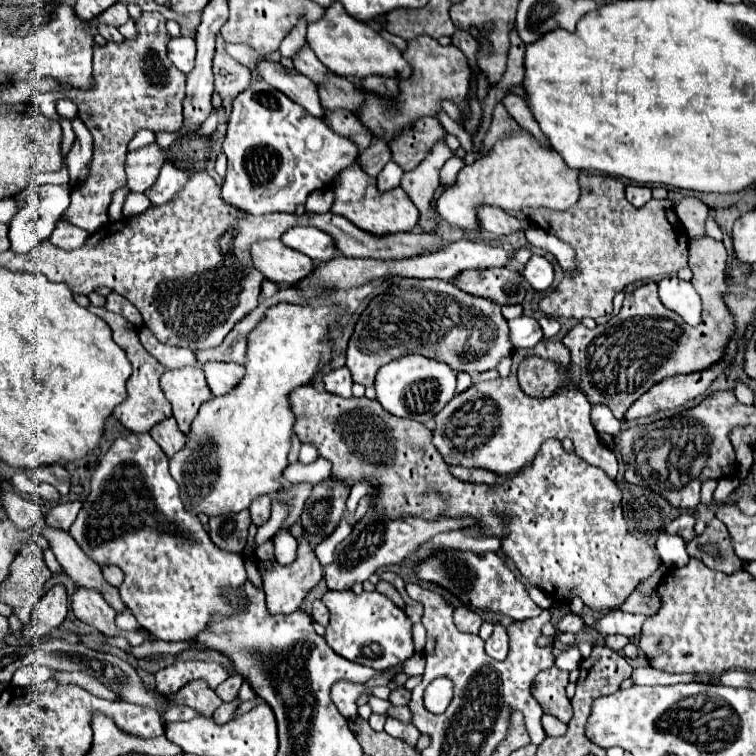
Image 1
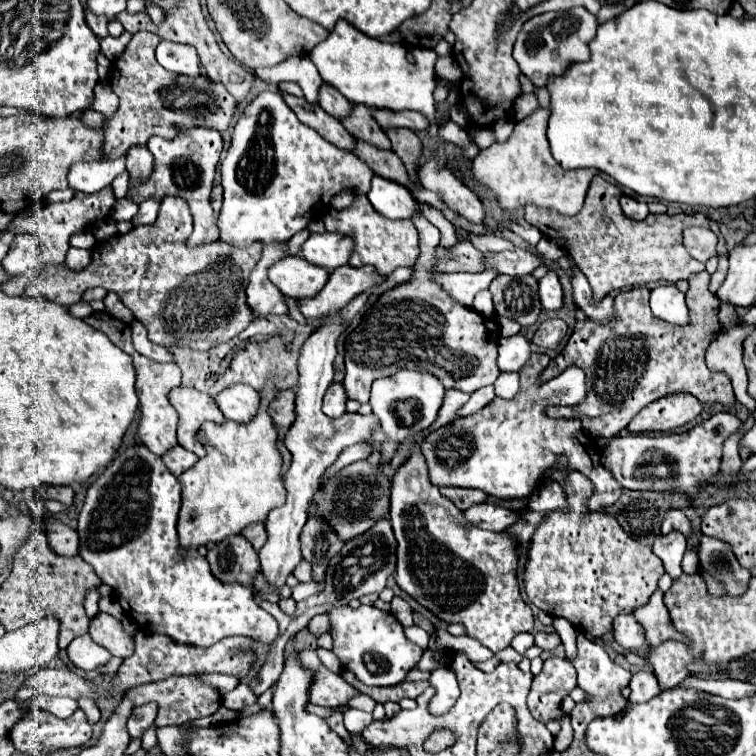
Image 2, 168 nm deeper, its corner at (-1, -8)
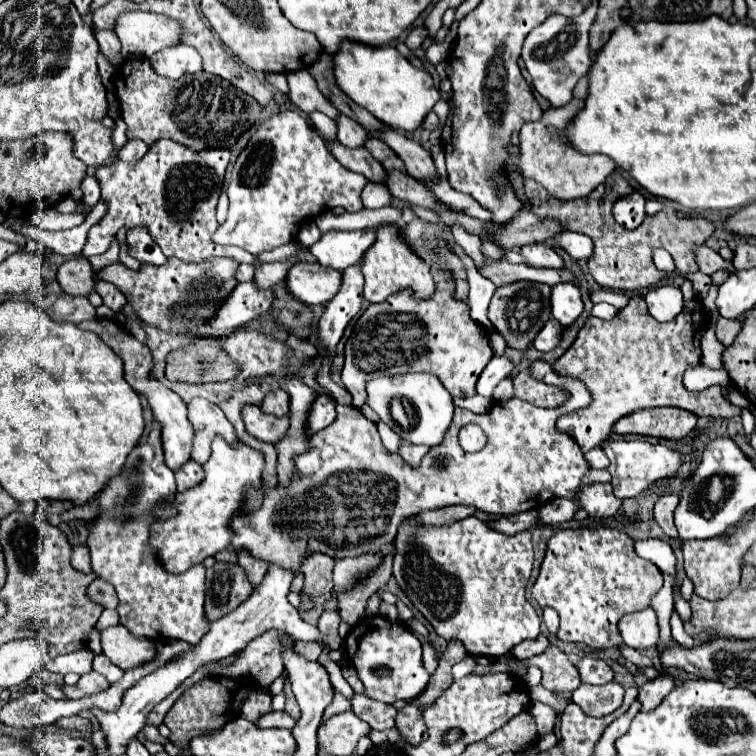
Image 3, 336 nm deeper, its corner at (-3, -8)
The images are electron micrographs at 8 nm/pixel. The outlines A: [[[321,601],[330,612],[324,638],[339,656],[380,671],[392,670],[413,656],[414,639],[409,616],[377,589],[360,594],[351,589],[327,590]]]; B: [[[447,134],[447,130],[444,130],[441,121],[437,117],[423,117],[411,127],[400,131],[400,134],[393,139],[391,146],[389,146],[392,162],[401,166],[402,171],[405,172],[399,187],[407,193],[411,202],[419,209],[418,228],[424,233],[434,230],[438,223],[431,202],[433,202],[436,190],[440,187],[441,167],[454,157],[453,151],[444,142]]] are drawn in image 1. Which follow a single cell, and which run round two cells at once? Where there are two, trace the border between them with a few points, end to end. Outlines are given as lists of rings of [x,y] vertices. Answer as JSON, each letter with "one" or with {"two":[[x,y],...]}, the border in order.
{"A":"one","B":{"two":[[443,141],[439,141],[413,169],[405,172]]}}

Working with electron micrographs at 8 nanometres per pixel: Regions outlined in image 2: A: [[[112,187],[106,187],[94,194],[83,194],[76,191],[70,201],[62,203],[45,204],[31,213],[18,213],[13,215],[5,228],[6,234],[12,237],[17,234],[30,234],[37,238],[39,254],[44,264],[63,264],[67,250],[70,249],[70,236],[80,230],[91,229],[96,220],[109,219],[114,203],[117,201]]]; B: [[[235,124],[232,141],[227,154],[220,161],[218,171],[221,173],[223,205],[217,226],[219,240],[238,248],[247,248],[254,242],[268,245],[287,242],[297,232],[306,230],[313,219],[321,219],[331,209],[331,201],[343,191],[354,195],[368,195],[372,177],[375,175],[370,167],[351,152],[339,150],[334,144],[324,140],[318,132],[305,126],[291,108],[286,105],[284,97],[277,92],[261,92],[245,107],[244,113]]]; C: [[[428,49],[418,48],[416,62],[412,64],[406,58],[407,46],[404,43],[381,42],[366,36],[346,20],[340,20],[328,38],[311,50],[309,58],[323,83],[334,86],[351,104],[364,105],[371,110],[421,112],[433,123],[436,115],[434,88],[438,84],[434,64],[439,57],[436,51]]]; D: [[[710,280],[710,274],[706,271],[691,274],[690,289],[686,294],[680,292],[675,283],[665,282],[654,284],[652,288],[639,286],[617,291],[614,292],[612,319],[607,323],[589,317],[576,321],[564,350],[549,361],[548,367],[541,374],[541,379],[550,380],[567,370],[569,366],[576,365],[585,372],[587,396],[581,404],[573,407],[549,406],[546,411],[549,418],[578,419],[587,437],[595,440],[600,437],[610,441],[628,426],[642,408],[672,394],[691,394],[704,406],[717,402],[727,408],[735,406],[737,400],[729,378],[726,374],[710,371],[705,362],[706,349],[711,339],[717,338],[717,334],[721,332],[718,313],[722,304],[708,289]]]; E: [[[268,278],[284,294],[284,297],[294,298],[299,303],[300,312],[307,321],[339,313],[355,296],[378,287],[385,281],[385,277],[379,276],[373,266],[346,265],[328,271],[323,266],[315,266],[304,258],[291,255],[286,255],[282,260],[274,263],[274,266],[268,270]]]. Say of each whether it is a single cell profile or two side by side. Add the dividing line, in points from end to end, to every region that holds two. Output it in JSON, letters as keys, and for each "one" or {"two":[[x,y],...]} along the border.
{"A":"one","B":"one","C":"one","D":{"two":[[651,288],[649,308],[657,317],[675,325],[689,321],[685,294]]},"E":{"two":[[331,271],[325,284],[317,293],[297,301]]}}

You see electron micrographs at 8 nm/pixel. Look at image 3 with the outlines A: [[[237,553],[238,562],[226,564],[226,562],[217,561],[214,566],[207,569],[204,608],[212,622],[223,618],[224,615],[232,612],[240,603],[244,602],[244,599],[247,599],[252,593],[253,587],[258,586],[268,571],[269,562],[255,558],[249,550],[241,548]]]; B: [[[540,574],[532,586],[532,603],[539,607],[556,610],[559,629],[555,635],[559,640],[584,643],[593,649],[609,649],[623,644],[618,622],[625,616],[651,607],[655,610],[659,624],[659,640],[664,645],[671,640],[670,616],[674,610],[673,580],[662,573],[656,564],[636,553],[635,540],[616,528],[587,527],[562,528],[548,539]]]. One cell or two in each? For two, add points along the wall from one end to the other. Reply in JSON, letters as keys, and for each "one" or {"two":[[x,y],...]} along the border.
{"A":{"two":[[237,563],[246,572],[252,587]]},"B":{"two":[[663,573],[662,585],[651,599],[651,606]]}}

